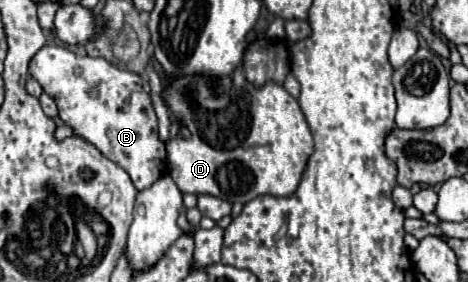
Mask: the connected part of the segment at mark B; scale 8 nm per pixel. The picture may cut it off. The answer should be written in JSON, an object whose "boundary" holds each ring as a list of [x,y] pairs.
{"boundary":[[[45,45],[43,49],[39,49],[31,59],[29,73],[41,83],[43,91],[49,97],[53,97],[53,101],[59,107],[59,117],[63,119],[65,125],[73,129],[73,135],[95,145],[103,157],[125,169],[137,189],[143,189],[149,183],[147,169],[159,169],[159,177],[167,173],[165,143],[159,139],[157,133],[157,115],[151,103],[151,95],[147,93],[149,83],[143,81],[137,73],[129,69],[119,69],[117,65],[101,57],[93,59],[89,55],[77,55],[69,47],[59,47],[59,45]]]}

